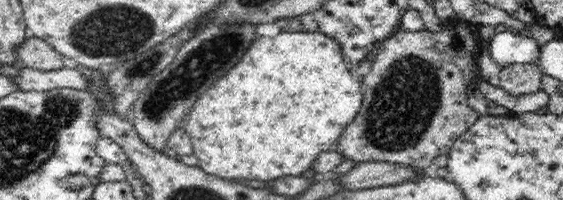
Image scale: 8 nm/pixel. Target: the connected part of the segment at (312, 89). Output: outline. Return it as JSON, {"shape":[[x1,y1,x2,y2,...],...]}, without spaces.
{"shape":[[281,31,273,38,259,37,253,42,253,46,245,52,245,56,241,58,241,62,237,62,235,68,231,68,223,78,219,78,203,96,197,98,195,106,192,106,191,112,188,112,187,118,183,123,183,129,187,136,191,136,192,147,197,160,199,160,199,168,205,173,217,176,225,180,255,180,267,182,278,180,282,177,299,176,305,170,311,168,311,164,317,160,317,156,325,150,329,150,341,136,341,132,345,130,350,122,353,122,357,111,362,103,362,92,360,82,352,76,353,68,349,66,342,57,342,48,333,39,325,37,322,33,301,33,301,32,284,32]]}

